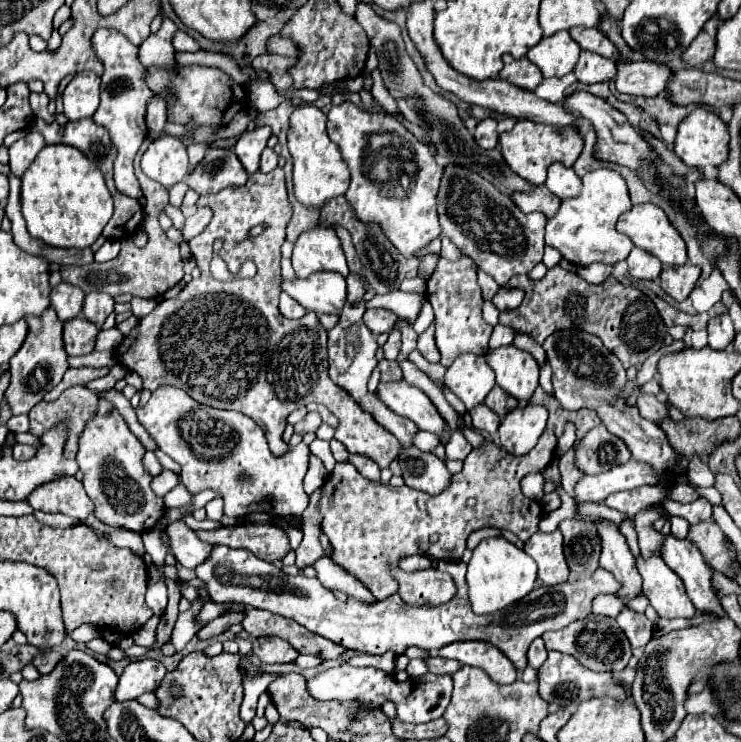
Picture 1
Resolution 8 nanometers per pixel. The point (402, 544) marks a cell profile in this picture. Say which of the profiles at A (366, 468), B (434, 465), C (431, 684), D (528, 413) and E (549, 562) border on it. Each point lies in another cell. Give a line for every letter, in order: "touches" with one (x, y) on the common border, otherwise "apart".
A: touches (361, 473)
B: touches (427, 491)
C: apart
D: touches (523, 454)
E: touches (531, 535)

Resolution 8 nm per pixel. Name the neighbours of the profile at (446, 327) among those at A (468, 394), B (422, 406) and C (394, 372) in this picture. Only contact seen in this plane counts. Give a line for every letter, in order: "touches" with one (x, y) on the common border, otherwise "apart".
A: touches (464, 353)
B: apart
C: apart

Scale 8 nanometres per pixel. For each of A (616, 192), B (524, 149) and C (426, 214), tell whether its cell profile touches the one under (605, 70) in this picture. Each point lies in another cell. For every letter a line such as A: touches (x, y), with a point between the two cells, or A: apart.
A: apart
B: apart
C: apart

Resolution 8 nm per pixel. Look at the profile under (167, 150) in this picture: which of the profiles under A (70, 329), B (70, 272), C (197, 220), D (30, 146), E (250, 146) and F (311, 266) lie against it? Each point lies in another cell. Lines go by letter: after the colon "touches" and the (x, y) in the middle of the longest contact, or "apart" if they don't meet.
A: apart
B: touches (154, 180)
C: apart
D: apart
E: apart
F: apart

